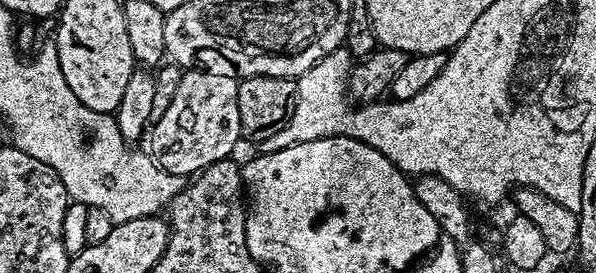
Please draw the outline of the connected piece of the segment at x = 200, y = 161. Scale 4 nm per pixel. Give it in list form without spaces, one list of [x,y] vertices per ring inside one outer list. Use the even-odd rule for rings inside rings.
[[[204,69],[184,72],[181,87],[177,87],[177,95],[173,95],[173,103],[169,103],[165,115],[154,122],[149,133],[149,149],[155,162],[165,171],[187,179],[202,173],[213,163],[228,160],[234,154],[231,152],[235,144],[241,141],[238,90],[239,81],[229,75],[213,75]]]

